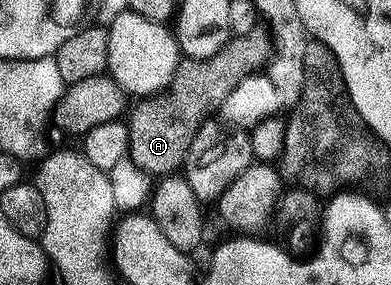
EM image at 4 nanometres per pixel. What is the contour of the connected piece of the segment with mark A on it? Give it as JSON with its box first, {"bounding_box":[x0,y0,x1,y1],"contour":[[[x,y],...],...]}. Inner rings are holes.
{"bounding_box":[129,28,272,176],"contour":[[[256,28],[249,36],[232,37],[221,52],[213,56],[180,65],[164,102],[143,100],[135,111],[130,111],[129,161],[148,176],[174,175],[186,162],[189,148],[203,123],[218,115],[225,100],[229,100],[229,92],[233,92],[241,80],[266,67],[272,53],[272,35],[266,29]]]}

